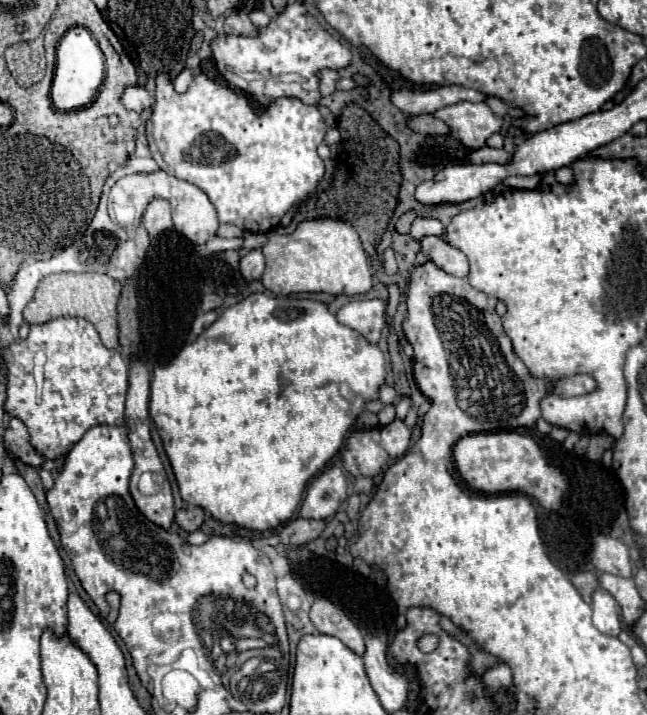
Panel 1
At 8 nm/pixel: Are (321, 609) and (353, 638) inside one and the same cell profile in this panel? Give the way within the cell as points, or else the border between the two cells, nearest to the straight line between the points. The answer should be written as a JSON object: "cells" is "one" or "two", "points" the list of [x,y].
{"cells":"one","points":[[331,629]]}

